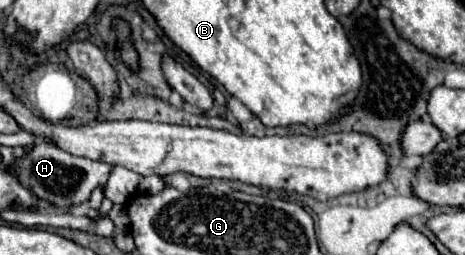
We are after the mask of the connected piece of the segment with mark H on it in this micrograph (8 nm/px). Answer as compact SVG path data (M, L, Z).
M48 143L48 145L30 147L28 153L16 161L16 173L20 177L20 183L24 187L32 189L32 193L38 195L40 199L44 199L60 209L72 209L74 205L88 201L90 193L100 183L106 183L110 165L98 163L98 161L92 161L86 157L74 157L68 151L60 149L58 145Z

